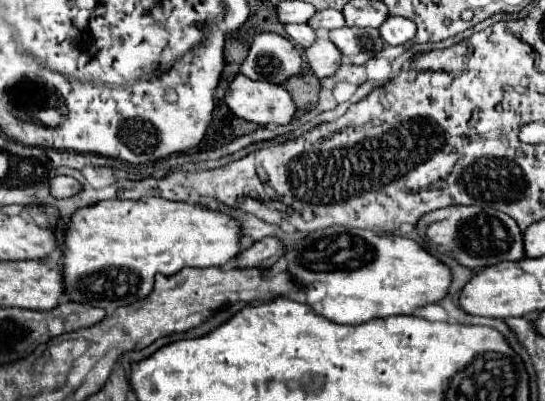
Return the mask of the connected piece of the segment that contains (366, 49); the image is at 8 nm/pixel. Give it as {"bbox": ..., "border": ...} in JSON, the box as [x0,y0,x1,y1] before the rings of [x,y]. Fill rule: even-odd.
{"bbox":[329,27,383,65],"border":[[[339,27],[329,31],[329,39],[341,51],[341,55],[353,65],[365,65],[383,49],[383,39],[377,29]]]}

